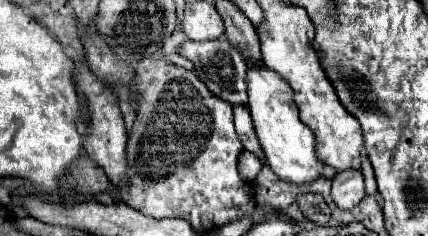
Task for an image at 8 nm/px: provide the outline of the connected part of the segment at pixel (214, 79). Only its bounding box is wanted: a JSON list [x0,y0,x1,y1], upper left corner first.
[177,36,247,104]

